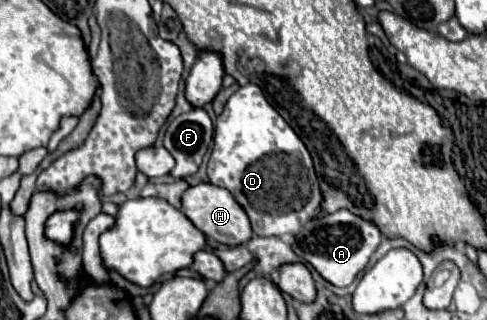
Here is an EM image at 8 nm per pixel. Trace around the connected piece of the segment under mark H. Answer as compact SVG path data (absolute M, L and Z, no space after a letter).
M201 183L201 185L189 187L183 193L183 207L181 207L181 211L191 219L191 223L199 231L205 233L207 239L213 239L217 243L235 247L235 245L245 245L253 237L247 213L233 199L233 195L227 189L223 189L223 187L215 187L211 183Z

